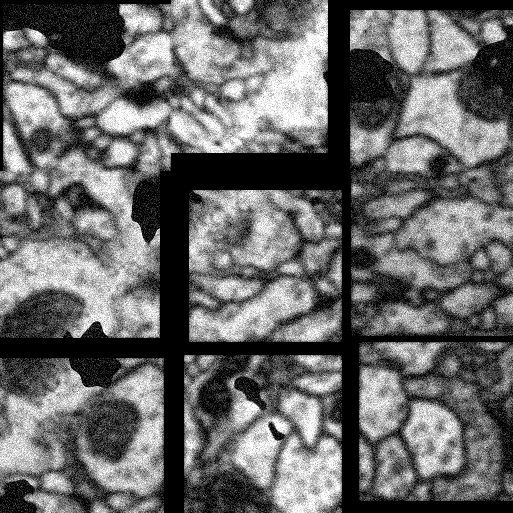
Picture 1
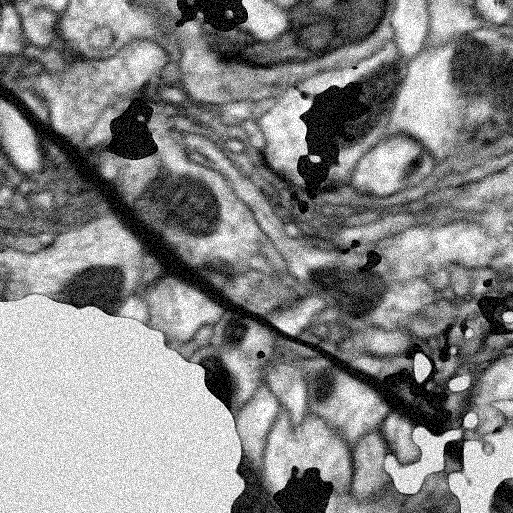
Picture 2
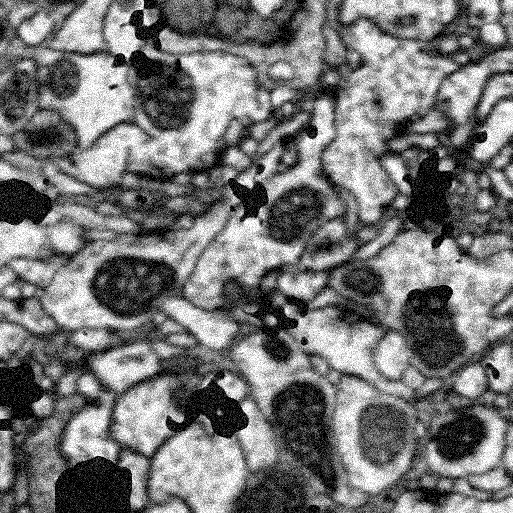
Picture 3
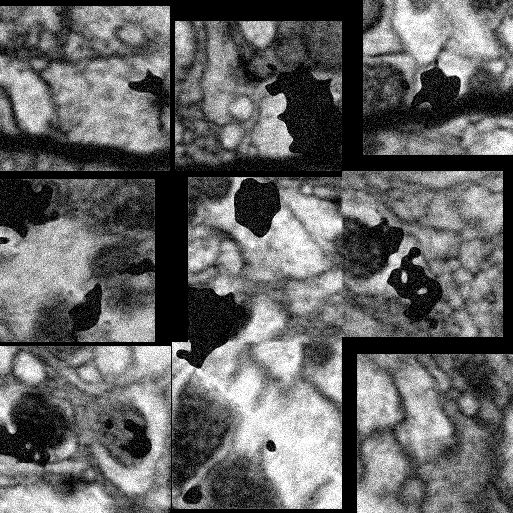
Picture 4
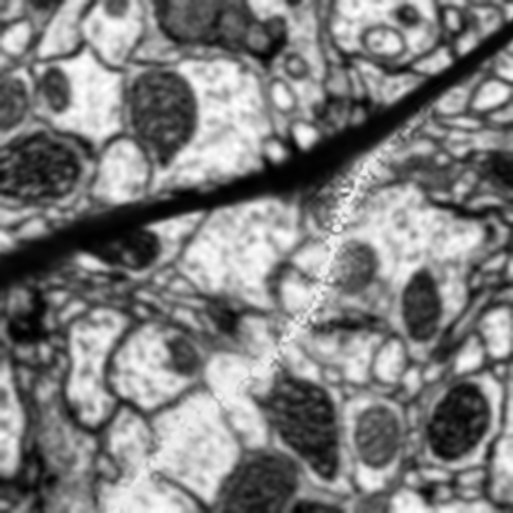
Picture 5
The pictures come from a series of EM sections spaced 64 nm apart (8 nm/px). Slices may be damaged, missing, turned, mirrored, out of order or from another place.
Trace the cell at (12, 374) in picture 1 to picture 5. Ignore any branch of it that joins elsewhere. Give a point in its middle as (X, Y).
(421, 266)

